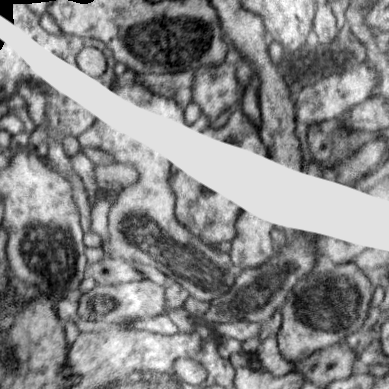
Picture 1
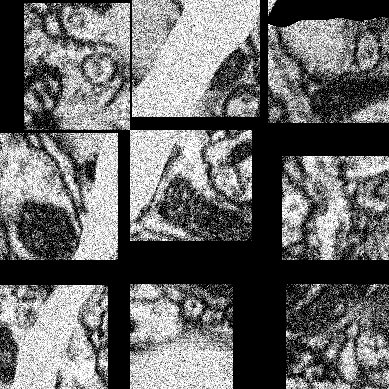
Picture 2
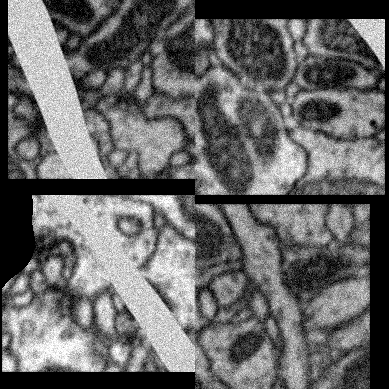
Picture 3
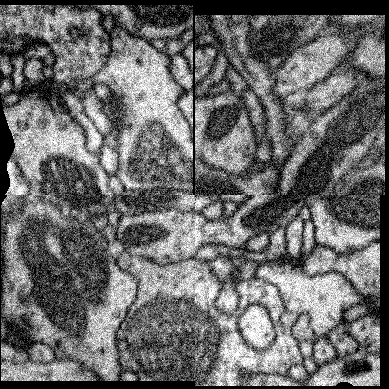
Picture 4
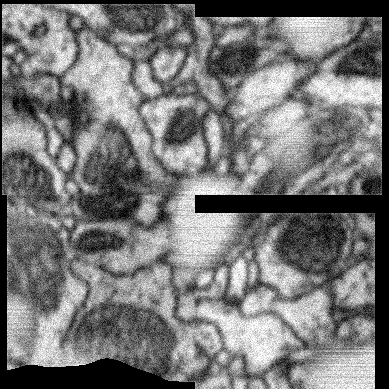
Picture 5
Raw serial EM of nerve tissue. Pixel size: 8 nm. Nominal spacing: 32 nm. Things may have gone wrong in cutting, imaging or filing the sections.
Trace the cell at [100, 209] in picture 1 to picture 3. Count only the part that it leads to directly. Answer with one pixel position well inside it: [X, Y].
[121, 354]

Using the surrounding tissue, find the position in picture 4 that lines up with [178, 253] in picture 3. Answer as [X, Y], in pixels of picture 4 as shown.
[133, 54]

